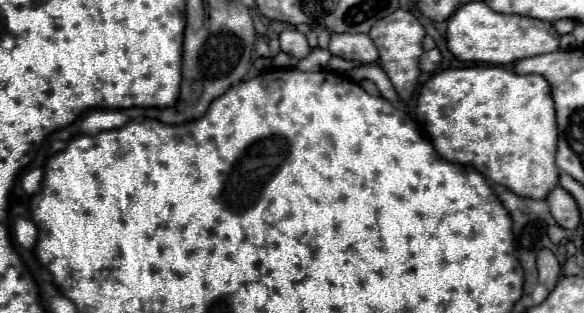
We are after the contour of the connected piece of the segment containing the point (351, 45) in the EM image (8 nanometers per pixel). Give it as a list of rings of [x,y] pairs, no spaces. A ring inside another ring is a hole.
[[[332,33],[328,51],[342,59],[352,59],[360,63],[374,63],[378,55],[372,39],[362,33]]]

